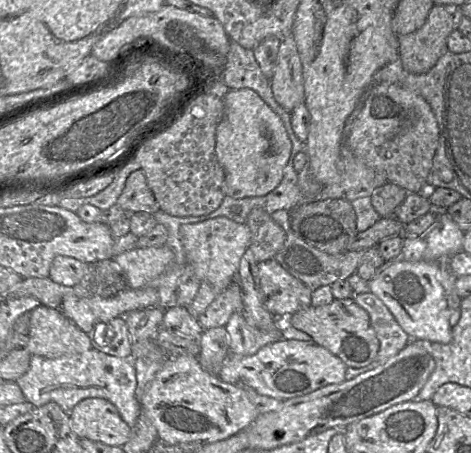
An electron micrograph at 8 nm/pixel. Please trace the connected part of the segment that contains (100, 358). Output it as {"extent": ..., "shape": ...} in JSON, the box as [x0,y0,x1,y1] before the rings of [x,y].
{"extent":[16,349,142,428],"shape":[[[90,349],[74,355],[59,358],[31,356],[30,367],[16,380],[27,402],[35,407],[49,402],[57,403],[65,412],[86,398],[103,398],[110,401],[121,418],[133,428],[142,412],[136,398],[137,379],[132,359],[123,359]]]}

